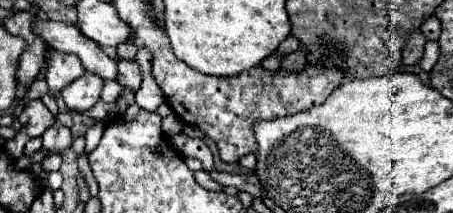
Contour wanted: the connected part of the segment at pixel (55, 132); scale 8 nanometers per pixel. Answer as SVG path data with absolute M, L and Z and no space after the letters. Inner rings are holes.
M54 120L54 124L42 134L42 140L44 140L44 148L50 154L54 154L54 152L66 150L74 138L66 126L62 126L58 120Z

